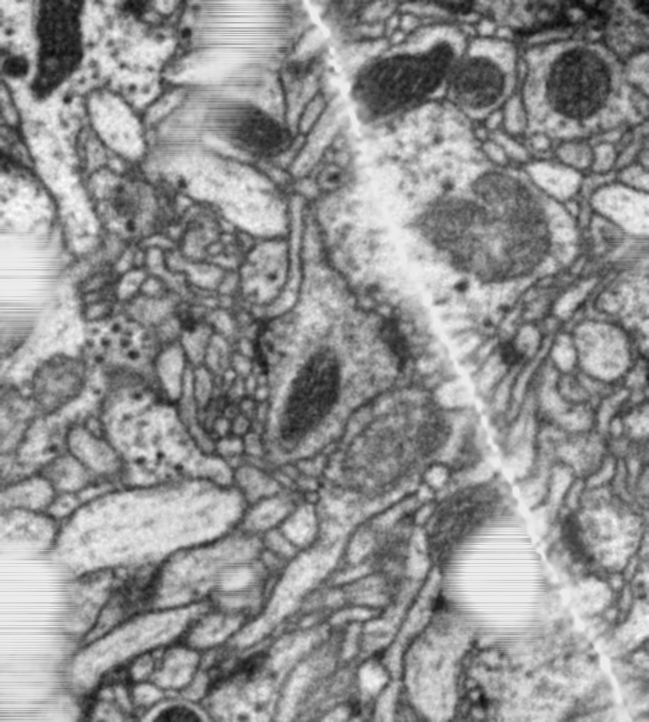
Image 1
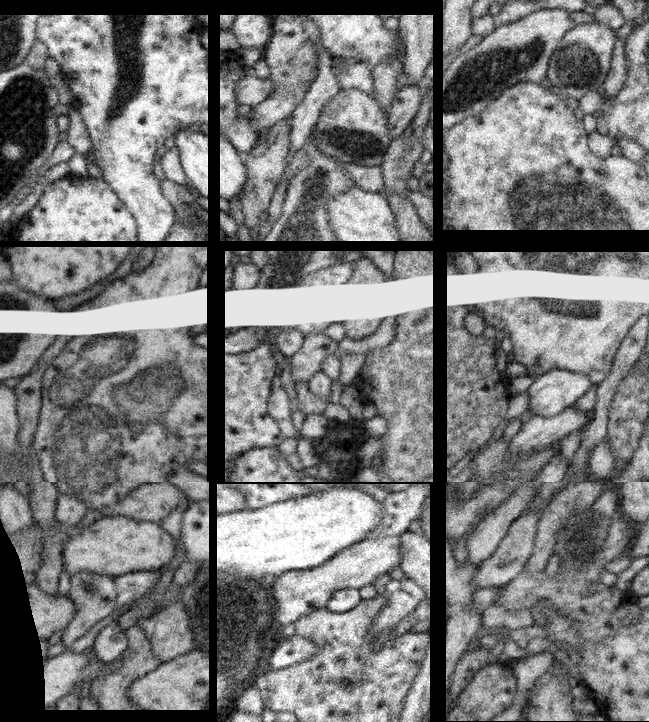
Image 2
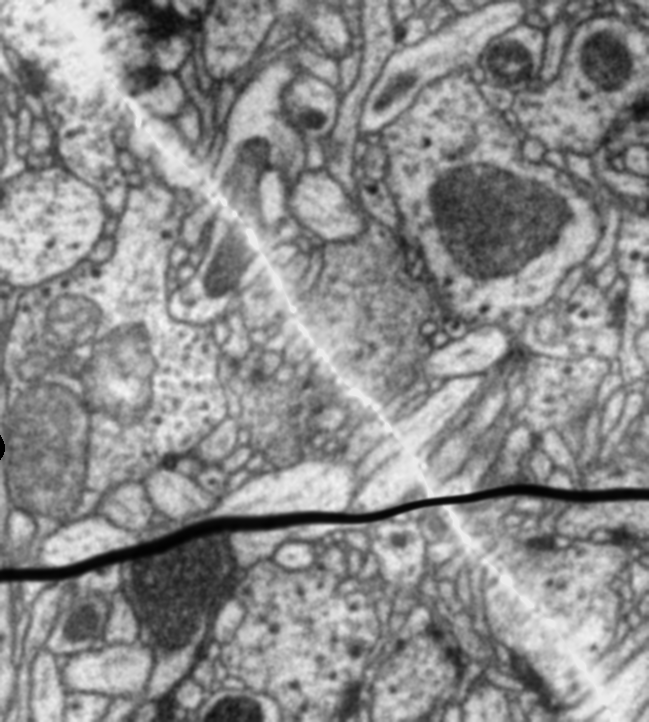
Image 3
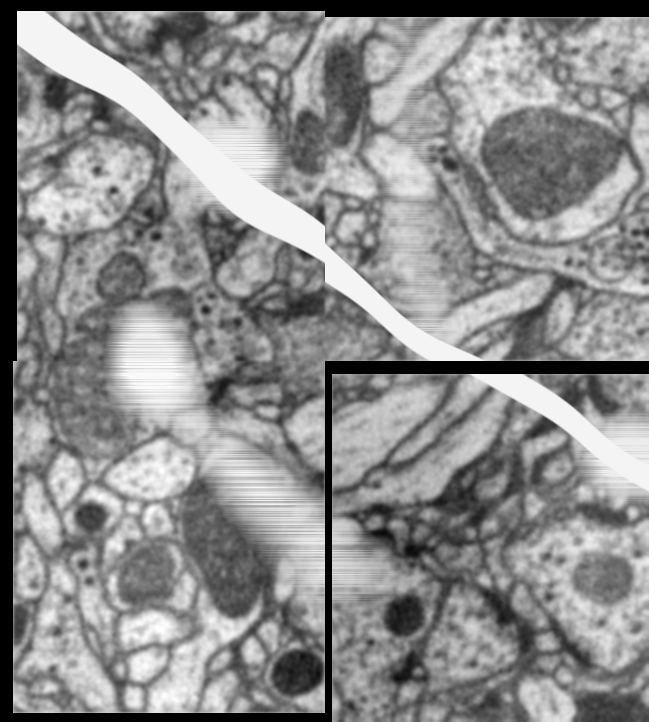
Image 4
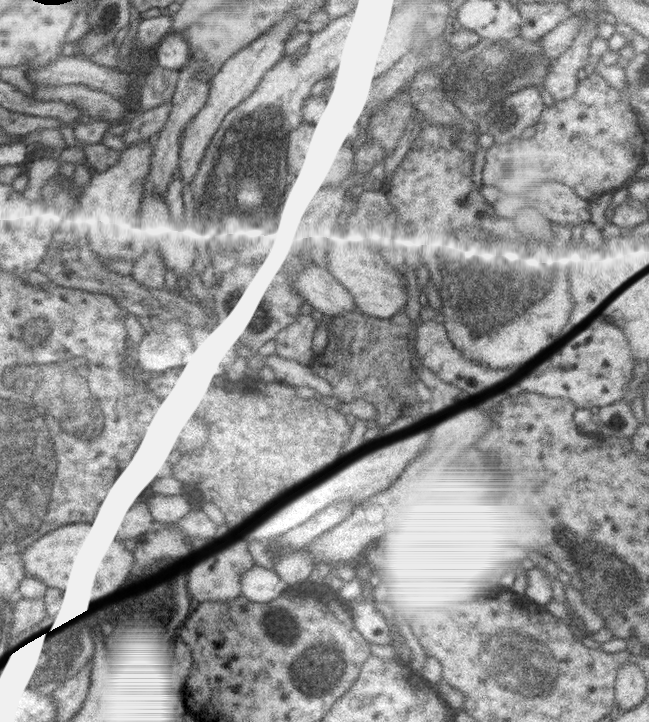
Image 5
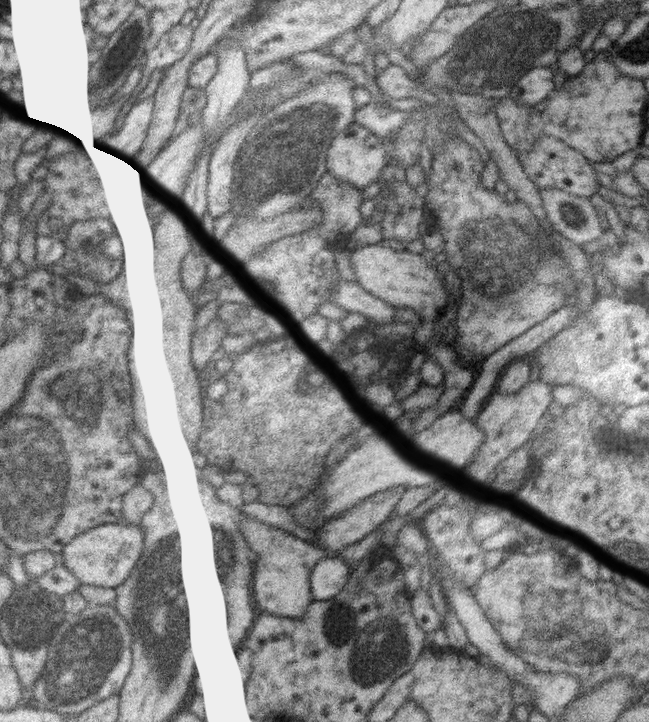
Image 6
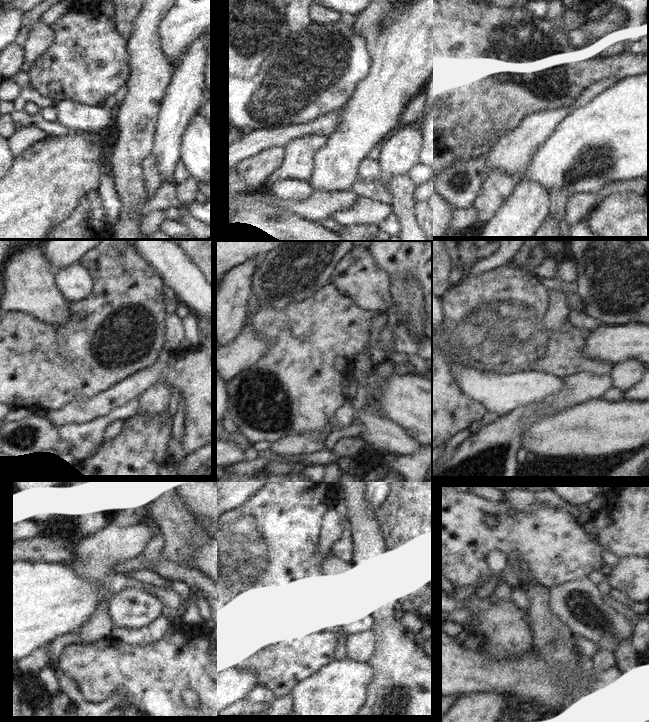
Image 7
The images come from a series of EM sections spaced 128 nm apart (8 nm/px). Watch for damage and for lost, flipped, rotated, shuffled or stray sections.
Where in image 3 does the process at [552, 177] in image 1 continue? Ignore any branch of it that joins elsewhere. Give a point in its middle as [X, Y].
[624, 184]

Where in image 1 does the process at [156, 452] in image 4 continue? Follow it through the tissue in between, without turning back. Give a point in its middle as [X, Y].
[15, 537]

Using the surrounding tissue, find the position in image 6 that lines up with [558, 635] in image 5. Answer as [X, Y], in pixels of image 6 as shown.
[609, 600]

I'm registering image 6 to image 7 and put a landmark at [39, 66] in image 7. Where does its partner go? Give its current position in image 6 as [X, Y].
[31, 203]

